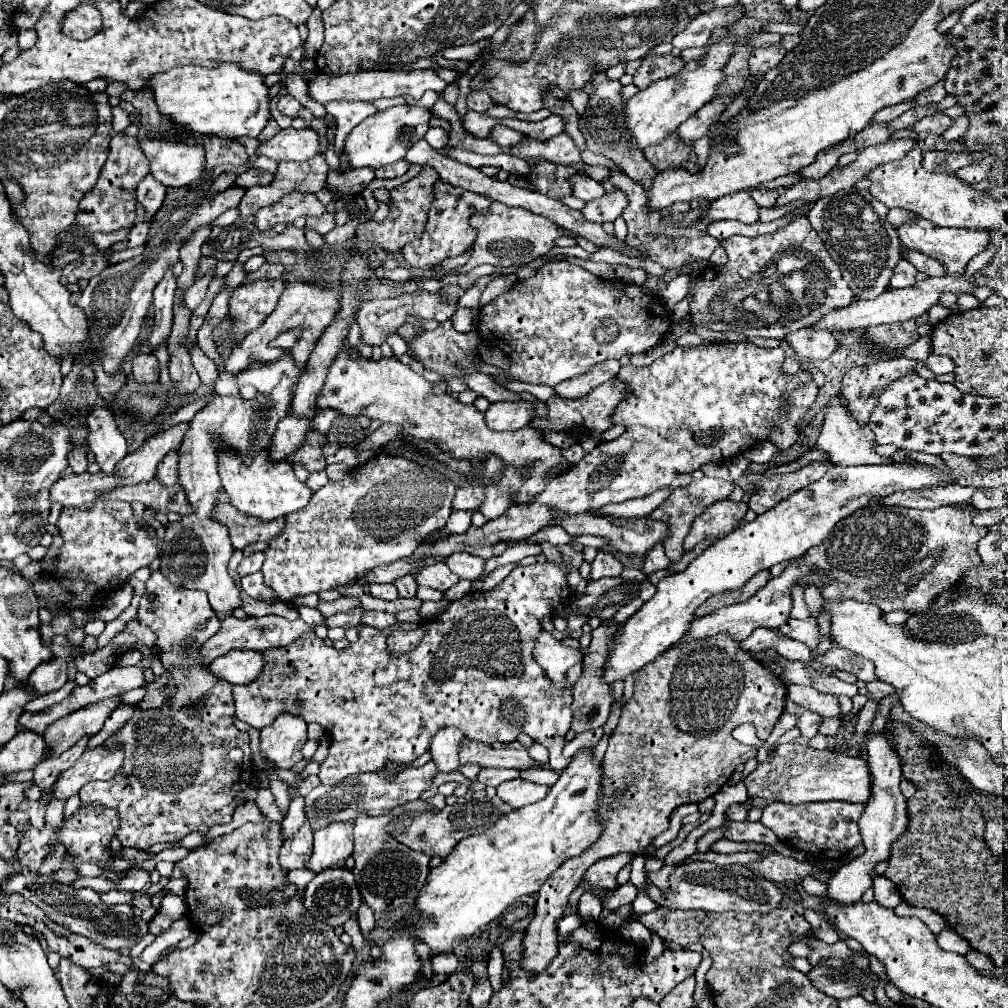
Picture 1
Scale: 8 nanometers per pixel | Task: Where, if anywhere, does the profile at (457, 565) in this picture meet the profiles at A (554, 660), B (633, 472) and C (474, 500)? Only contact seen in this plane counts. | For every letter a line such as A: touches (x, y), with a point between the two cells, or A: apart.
A: apart
B: touches (455, 552)
C: apart

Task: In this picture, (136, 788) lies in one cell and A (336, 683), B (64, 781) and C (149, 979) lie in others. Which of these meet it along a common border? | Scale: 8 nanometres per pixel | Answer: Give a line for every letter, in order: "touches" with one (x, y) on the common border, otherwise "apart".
A: touches (233, 701)
B: touches (116, 772)
C: apart

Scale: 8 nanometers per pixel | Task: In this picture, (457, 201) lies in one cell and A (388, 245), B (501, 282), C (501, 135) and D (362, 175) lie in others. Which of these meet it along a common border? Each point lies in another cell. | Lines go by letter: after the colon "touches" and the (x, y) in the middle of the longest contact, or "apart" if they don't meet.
A: touches (427, 217)
B: apart
C: apart
D: apart

